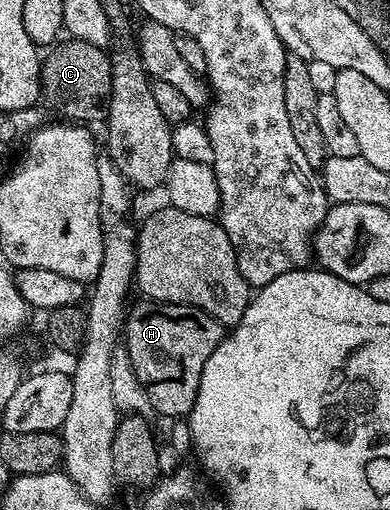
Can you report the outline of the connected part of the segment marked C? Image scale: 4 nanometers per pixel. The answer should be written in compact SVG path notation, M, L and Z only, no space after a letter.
M73 37L66 41L52 45L42 59L39 68L41 94L64 114L60 114L64 119L75 124L92 124L104 117L111 96L111 60L104 47L85 44L85 40Z

